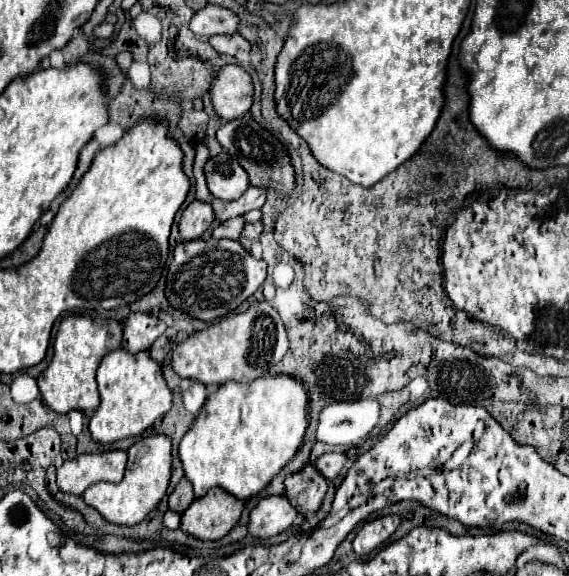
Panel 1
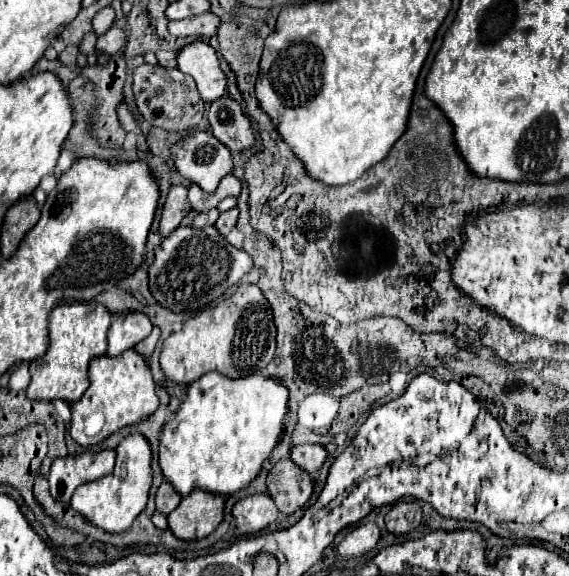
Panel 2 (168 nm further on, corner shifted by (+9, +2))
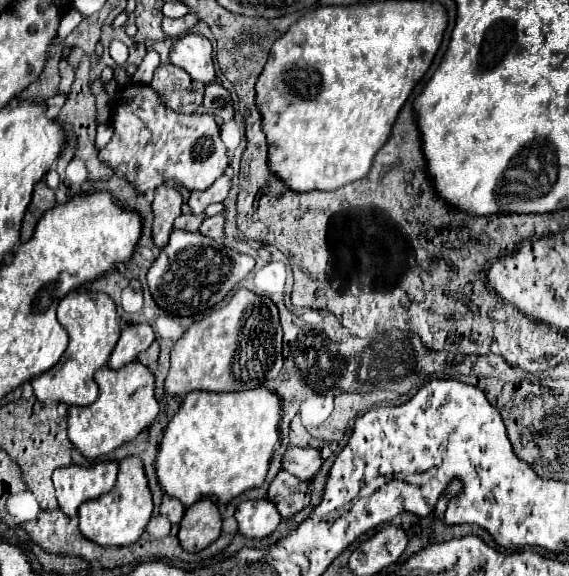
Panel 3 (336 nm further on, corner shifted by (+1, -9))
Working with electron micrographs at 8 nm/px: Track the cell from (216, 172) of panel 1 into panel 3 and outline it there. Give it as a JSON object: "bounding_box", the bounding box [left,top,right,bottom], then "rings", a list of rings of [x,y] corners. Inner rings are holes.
{"bounding_box":[100,83,230,193],"rings":[[[130,83],[120,89],[112,107],[112,127],[114,137],[100,149],[100,159],[142,193],[152,193],[166,181],[174,181],[190,191],[206,191],[230,165],[212,115],[178,115],[166,111],[158,101],[158,93],[146,85]]]}

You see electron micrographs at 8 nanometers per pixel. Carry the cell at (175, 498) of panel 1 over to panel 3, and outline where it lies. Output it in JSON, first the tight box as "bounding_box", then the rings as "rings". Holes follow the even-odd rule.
{"bounding_box":[160,495,186,525],"rings":[[[164,495],[162,505],[160,505],[160,515],[164,515],[172,525],[180,523],[184,511],[186,511],[186,507],[184,507],[178,499],[174,499],[174,497],[170,497],[170,495]]]}

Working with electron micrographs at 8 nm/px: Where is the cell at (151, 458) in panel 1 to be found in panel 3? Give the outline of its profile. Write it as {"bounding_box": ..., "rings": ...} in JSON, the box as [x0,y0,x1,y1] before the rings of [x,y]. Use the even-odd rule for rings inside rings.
{"bounding_box":[78,457,152,547],"rings":[[[124,457],[120,461],[118,481],[112,487],[112,491],[106,493],[104,497],[82,503],[78,509],[82,535],[104,547],[122,547],[136,543],[144,533],[150,515],[152,515],[152,493],[148,489],[146,469],[140,457]]]}

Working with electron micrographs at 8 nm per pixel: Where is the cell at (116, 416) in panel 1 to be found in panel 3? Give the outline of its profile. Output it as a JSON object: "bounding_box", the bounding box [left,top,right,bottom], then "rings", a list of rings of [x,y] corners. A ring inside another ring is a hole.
{"bounding_box":[68,361,160,459],"rings":[[[132,361],[118,371],[102,367],[96,371],[94,379],[100,387],[98,399],[88,407],[72,407],[68,411],[68,439],[88,459],[108,455],[120,445],[132,441],[140,431],[152,425],[160,411],[154,397],[154,375],[140,361]]]}

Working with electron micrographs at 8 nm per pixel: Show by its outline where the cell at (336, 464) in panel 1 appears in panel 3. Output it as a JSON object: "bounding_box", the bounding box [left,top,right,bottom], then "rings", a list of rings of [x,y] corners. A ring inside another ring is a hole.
{"bounding_box":[282,447,324,481],"rings":[[[290,447],[282,457],[282,467],[302,481],[310,481],[322,467],[324,459],[318,449]]]}

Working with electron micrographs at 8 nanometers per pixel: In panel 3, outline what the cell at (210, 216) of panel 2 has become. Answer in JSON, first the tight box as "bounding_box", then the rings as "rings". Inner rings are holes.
{"bounding_box":[174,213,206,231],"rings":[[[194,213],[182,215],[182,217],[178,217],[174,221],[174,227],[176,229],[186,229],[186,231],[198,231],[204,219],[206,219],[206,213],[200,213],[200,215],[194,215]]]}

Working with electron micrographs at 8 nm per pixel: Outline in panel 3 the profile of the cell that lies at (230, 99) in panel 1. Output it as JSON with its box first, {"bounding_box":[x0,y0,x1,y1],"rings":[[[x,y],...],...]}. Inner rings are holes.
{"bounding_box":[170,33,216,83],"rings":[[[190,33],[178,39],[170,51],[170,63],[182,67],[196,83],[214,83],[216,71],[212,61],[212,45],[208,39]]]}

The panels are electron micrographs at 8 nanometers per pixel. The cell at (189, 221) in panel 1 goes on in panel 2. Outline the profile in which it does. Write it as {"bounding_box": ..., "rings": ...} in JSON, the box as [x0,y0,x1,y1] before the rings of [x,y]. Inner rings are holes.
{"bounding_box":[158,184,190,236],"rings":[[[172,184],[162,208],[162,216],[160,216],[160,224],[158,224],[158,232],[162,236],[168,236],[176,226],[180,226],[182,218],[186,216],[186,212],[190,210],[190,204],[186,200],[188,190],[180,184]]]}

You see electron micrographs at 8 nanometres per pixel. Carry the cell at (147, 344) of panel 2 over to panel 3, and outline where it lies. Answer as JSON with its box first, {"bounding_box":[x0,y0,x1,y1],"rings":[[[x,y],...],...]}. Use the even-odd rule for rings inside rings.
{"bounding_box":[138,341,160,369],"rings":[[[154,341],[154,343],[152,343],[152,347],[150,347],[148,351],[144,351],[142,355],[138,355],[138,361],[152,369],[152,367],[156,365],[156,361],[158,361],[158,353],[160,353],[160,347],[158,347],[158,343]]]}

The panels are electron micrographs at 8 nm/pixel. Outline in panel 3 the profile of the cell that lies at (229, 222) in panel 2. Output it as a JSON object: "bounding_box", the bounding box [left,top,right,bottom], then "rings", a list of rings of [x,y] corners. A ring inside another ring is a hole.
{"bounding_box":[200,211,226,243],"rings":[[[224,211],[214,215],[214,217],[206,217],[206,221],[200,227],[200,233],[218,241],[218,243],[224,243],[224,223],[226,223],[226,213]]]}

